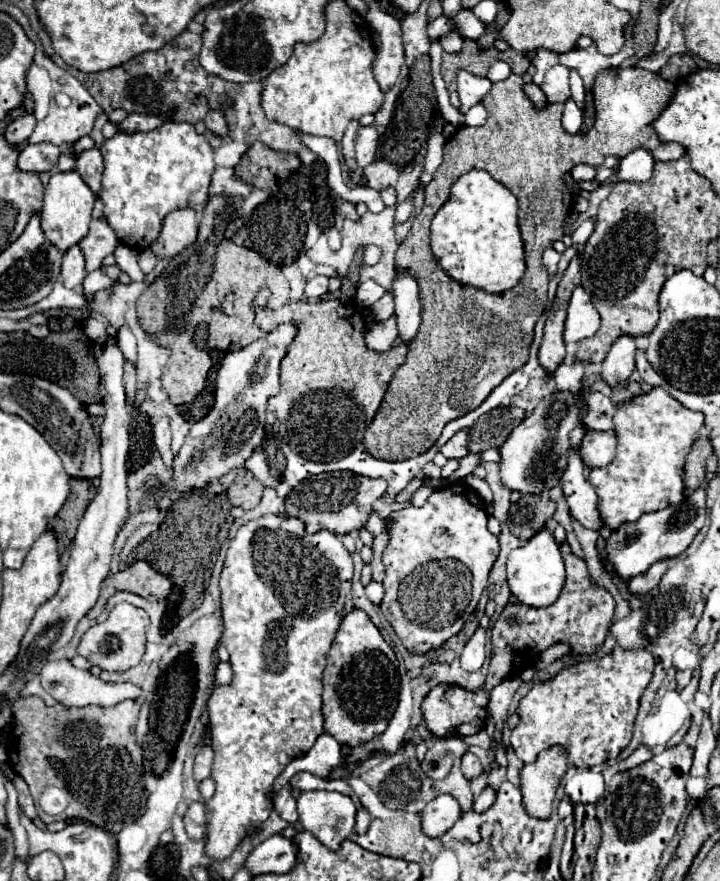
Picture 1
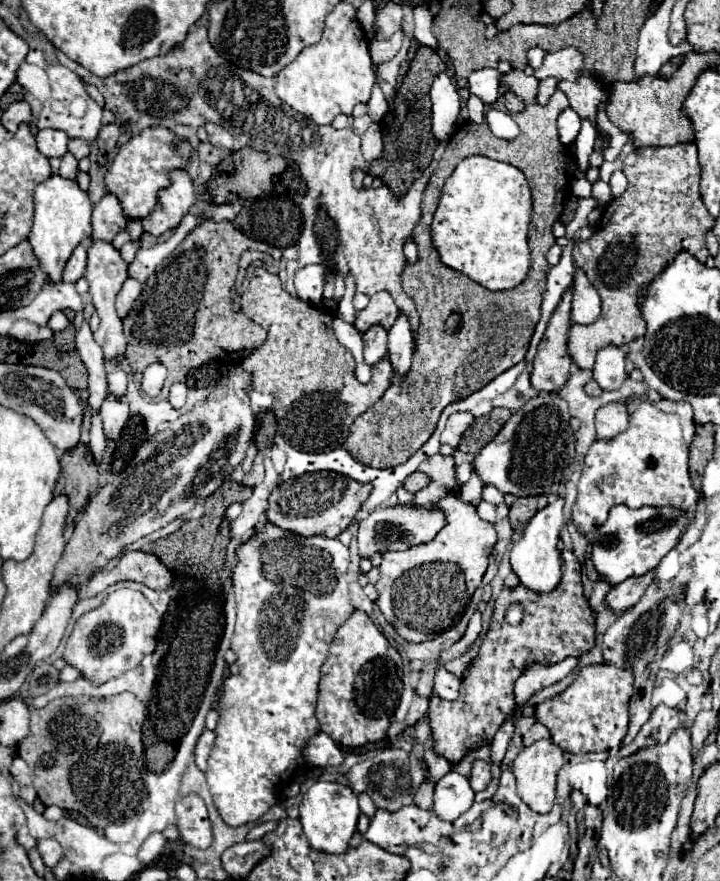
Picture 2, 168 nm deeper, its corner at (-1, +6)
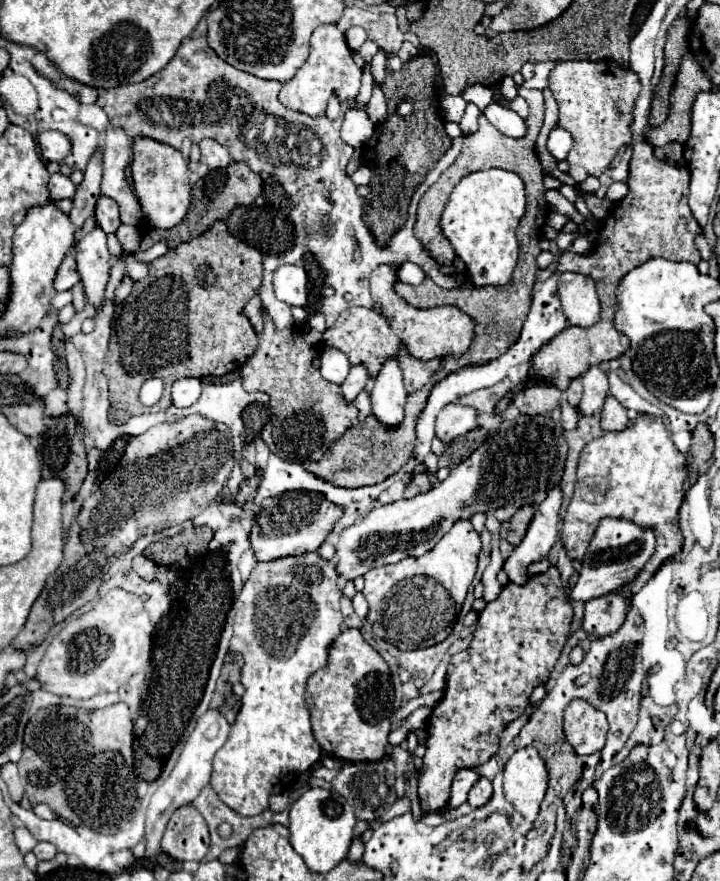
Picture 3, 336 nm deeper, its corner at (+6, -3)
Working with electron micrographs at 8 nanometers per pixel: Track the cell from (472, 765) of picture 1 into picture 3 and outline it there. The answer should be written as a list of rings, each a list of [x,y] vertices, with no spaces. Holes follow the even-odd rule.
[[[480,779],[474,787],[472,787],[472,791],[470,791],[470,795],[468,795],[468,803],[476,809],[476,807],[482,807],[484,803],[488,803],[488,799],[492,797],[492,781],[488,781],[488,779]]]

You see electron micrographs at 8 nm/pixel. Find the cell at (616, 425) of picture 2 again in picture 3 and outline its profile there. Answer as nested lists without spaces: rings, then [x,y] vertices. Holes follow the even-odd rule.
[[[612,395],[606,399],[600,417],[602,417],[602,429],[604,431],[622,431],[630,421],[626,415],[626,409]]]

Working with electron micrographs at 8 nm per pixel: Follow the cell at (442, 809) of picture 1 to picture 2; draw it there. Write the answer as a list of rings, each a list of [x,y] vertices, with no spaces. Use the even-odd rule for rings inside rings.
[[[449,772],[435,786],[433,812],[437,818],[453,822],[473,804],[473,798],[475,792],[471,790],[469,780],[457,772]]]

